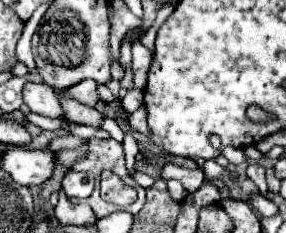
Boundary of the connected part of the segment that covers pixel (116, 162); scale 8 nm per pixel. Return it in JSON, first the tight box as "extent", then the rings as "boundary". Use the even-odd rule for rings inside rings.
{"extent":[72,138,146,214],"boundary":[[[92,138],[88,144],[88,154],[84,160],[76,162],[72,166],[72,170],[88,170],[88,172],[96,172],[98,180],[100,180],[100,172],[102,170],[112,170],[114,174],[118,174],[128,186],[132,186],[138,192],[138,200],[132,206],[126,206],[126,210],[130,214],[140,212],[140,208],[144,206],[144,198],[146,198],[146,190],[142,186],[136,184],[136,180],[132,176],[126,174],[124,168],[124,148],[116,142],[116,140],[96,140]]]}

